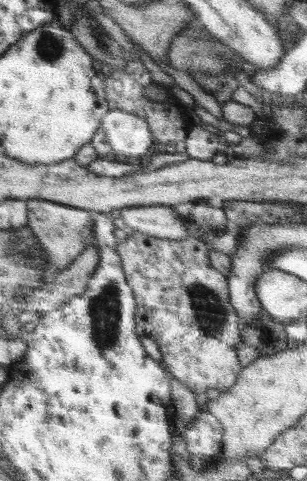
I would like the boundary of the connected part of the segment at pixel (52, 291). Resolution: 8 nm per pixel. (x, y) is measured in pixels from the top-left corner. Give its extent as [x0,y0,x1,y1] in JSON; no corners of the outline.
[26,244,101,313]

